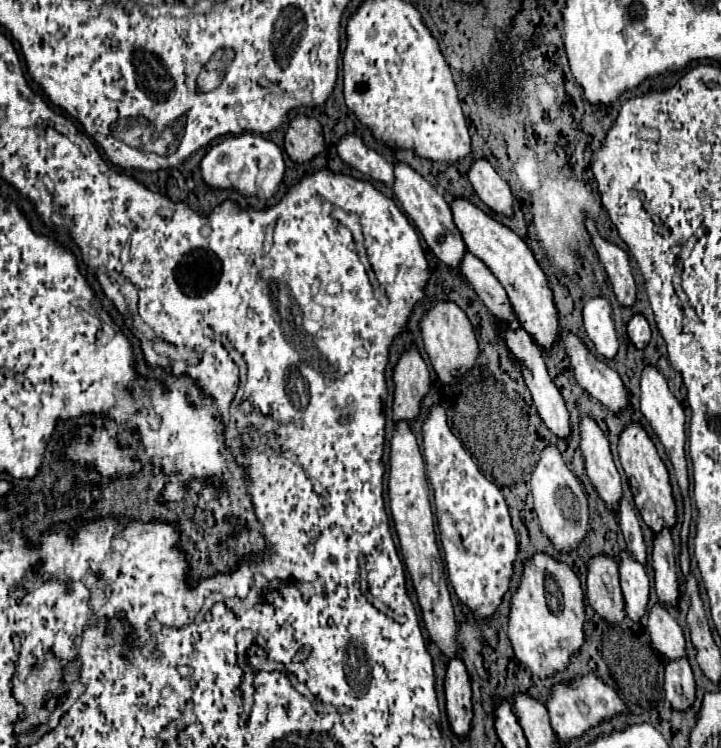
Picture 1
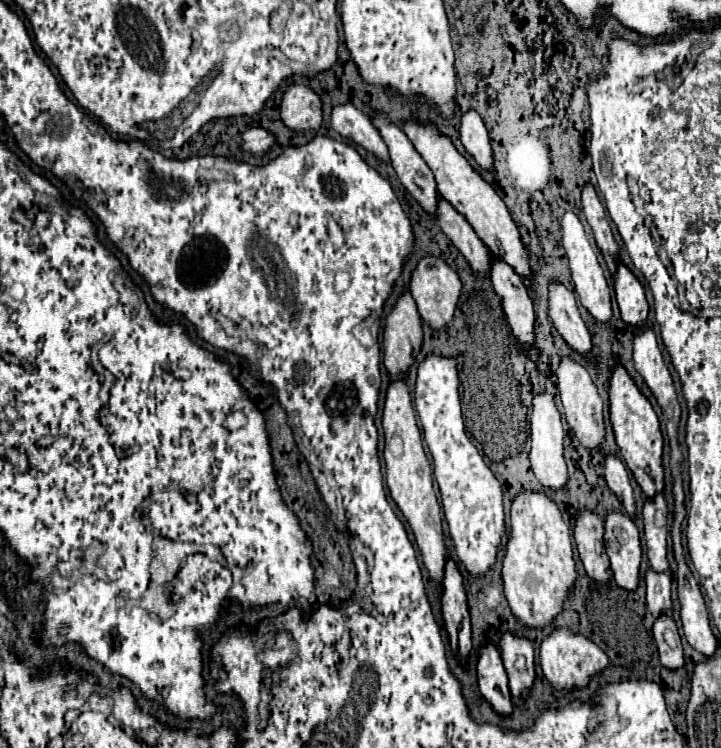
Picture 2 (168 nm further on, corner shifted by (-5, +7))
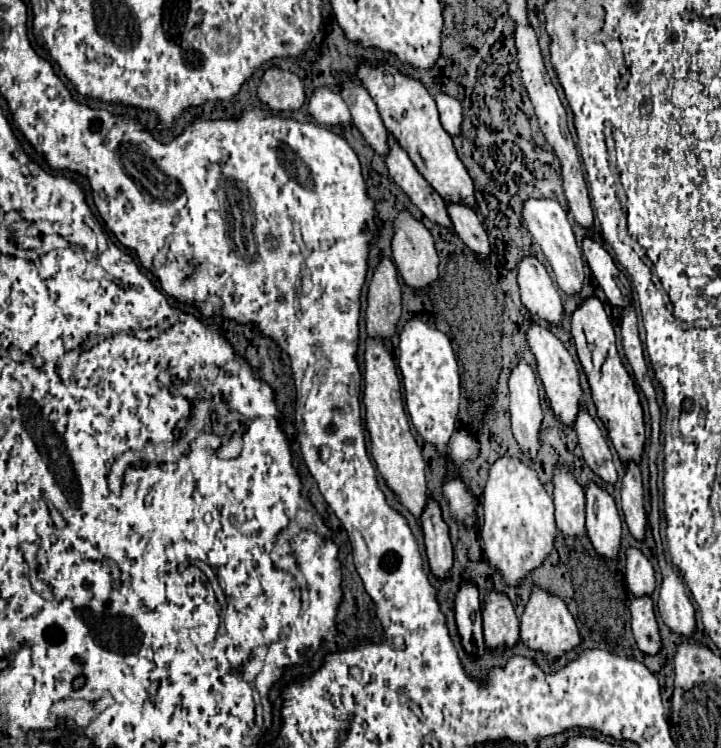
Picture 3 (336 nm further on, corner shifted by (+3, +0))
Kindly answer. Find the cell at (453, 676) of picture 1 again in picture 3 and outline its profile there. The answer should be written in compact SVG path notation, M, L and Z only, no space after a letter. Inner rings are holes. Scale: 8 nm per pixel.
M428 496L422 512L422 530L430 570L436 578L448 578L452 568L452 544L448 538L448 524L442 520L440 504L432 496Z

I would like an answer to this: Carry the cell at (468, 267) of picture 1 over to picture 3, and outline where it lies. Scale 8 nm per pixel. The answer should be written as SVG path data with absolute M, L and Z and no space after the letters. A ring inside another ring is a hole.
M388 134L386 166L394 182L408 194L408 198L422 210L426 218L430 218L440 226L452 228L452 220L448 218L444 200L440 198L440 194L436 194L436 190L428 184L428 180L416 170L408 152L396 142L392 134Z

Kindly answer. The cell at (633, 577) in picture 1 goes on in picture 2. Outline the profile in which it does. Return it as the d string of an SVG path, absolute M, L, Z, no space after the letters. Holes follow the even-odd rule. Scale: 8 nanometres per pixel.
M608 513L604 533L604 545L608 559L612 563L614 579L618 587L626 591L634 591L640 583L640 561L642 561L642 545L638 537L638 529L632 519L624 513Z

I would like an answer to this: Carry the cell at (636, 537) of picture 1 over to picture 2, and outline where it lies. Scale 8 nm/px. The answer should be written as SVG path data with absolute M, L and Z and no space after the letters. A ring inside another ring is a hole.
M606 453L606 483L616 493L618 501L624 505L628 517L636 521L636 501L632 493L632 485L628 479L628 469L620 459L614 457L614 453Z

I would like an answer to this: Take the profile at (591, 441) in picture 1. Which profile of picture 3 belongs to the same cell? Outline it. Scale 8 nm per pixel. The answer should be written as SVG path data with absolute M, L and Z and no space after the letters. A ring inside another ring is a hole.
M530 318L530 326L526 330L526 342L530 346L530 352L536 358L538 376L542 378L542 384L544 384L546 396L550 398L554 414L566 426L572 426L574 420L576 420L576 414L578 414L578 404L582 400L582 388L580 388L580 382L578 382L578 370L576 370L576 364L574 364L572 356L568 354L564 344L548 328L544 328L542 324L538 324L532 318Z

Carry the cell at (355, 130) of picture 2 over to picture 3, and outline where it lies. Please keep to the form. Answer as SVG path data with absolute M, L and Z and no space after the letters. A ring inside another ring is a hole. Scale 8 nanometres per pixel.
M318 86L308 102L308 110L318 124L324 126L348 126L350 110L342 96L326 86Z

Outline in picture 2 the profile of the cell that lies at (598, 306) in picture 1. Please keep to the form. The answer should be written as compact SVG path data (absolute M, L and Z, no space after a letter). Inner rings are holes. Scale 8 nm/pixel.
M566 213L562 217L562 243L566 249L566 257L570 261L570 271L572 271L572 281L576 287L576 293L580 297L580 303L588 309L588 313L600 321L600 323L608 323L612 317L612 297L610 297L610 285L608 279L604 277L604 271L598 263L598 257L594 253L594 249L590 247L590 241L584 233L584 227L578 219L576 213Z

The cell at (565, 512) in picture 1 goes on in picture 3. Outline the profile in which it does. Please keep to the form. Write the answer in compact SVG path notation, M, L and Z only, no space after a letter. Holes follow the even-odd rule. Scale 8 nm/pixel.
M518 354L518 362L514 364L508 376L508 390L510 390L510 420L512 432L530 458L534 458L540 450L540 424L542 424L542 406L538 398L538 386L534 370L522 360Z

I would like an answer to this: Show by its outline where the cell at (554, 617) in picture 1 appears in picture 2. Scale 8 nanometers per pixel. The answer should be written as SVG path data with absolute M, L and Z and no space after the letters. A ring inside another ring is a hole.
M520 493L512 501L510 511L510 525L512 525L512 537L506 543L506 551L502 557L502 579L504 579L504 595L508 591L508 605L518 619L522 627L528 629L544 629L548 623L552 623L564 609L564 601L570 597L570 593L576 587L576 563L572 557L572 539L570 539L570 527L562 519L558 505L544 493Z

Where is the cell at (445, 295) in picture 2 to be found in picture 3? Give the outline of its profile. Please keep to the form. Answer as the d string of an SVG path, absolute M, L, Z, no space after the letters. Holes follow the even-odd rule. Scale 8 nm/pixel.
M402 210L394 218L392 260L398 266L404 282L414 290L424 288L438 278L438 254L436 254L436 248L434 248L434 238L432 238L430 230L420 220L416 220L408 210Z

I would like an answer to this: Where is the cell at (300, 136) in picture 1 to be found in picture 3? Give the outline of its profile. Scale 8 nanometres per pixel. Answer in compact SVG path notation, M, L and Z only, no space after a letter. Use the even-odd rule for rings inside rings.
M268 68L258 84L258 98L274 112L294 110L304 104L304 86L294 72Z

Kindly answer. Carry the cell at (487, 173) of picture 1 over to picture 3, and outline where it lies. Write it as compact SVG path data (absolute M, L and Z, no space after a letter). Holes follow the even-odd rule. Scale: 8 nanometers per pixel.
M438 92L434 96L436 100L436 106L438 106L438 112L440 112L440 122L444 126L444 130L448 134L458 134L460 132L460 124L462 124L462 106L456 98L444 94L444 92Z

